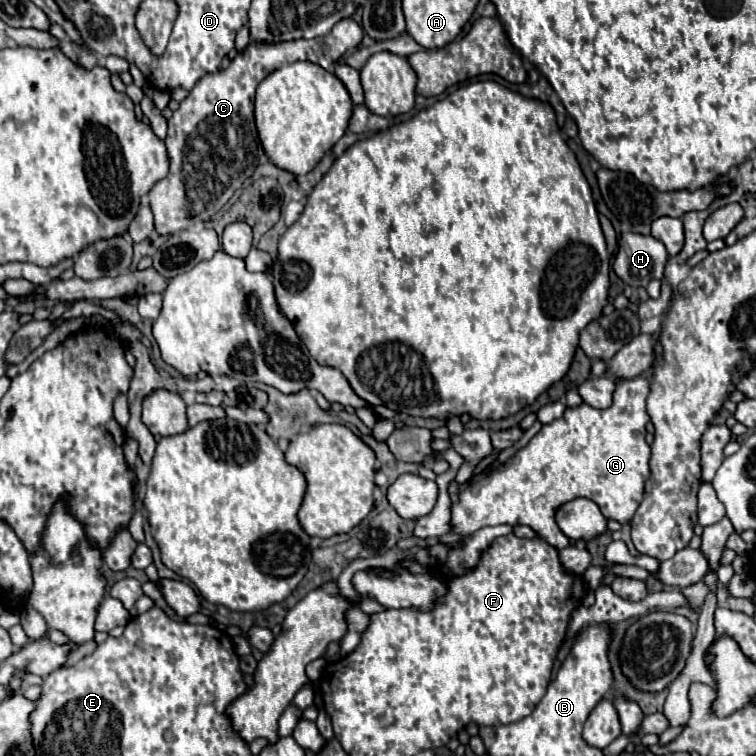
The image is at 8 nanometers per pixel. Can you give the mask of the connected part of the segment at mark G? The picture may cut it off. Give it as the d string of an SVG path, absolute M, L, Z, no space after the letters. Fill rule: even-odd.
M637 375L633 379L617 379L613 405L607 409L593 409L589 405L577 405L571 409L567 407L561 419L543 425L541 431L511 459L489 473L479 473L473 483L463 493L459 493L459 503L451 507L453 531L457 531L459 535L471 535L487 525L529 525L549 545L553 545L555 549L563 549L569 545L569 539L555 523L555 509L575 497L587 497L595 501L607 519L629 523L643 499L643 487L649 477L651 447L645 441L645 425L649 423L645 399L649 391L651 383L647 375Z

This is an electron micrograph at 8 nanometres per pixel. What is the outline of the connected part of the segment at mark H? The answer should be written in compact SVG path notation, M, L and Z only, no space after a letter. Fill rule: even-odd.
M623 233L615 253L613 271L631 287L647 287L651 279L663 279L667 251L651 235Z

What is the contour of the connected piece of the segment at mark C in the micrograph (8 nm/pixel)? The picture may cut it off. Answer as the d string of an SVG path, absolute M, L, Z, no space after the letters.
M341 19L341 21L333 27L331 33L325 35L325 37L317 37L310 40L295 39L295 41L285 41L285 43L253 43L253 41L251 41L243 51L239 51L239 53L235 55L235 59L231 61L231 65L229 65L227 69L221 69L221 71L217 71L217 73L213 73L213 75L205 75L205 79L199 79L197 85L189 91L189 97L185 97L185 99L179 103L179 109L177 109L177 111L173 113L173 117L167 121L169 131L167 131L165 145L167 145L167 157L169 157L169 173L167 173L167 177L163 177L161 181L157 181L157 183L151 187L151 191L147 193L149 203L151 203L151 211L153 211L153 215L155 215L155 231L157 231L159 235L173 235L173 233L177 233L179 229L185 229L187 223L197 223L197 221L205 221L205 219L213 217L213 215L233 197L233 193L245 183L245 179L253 175L253 171L255 171L255 167L257 167L257 147L259 147L259 135L257 135L255 119L253 119L253 99L255 99L255 89L257 89L257 85L259 85L269 73L273 73L275 69L279 69L279 67L283 67L283 65L287 65L287 63L293 63L293 61L297 61L297 59L299 59L299 61L309 59L311 63L317 63L317 65L321 65L323 69L329 69L329 67L331 67L333 63L337 63L349 49L355 49L355 47L361 43L361 39L363 39L361 27L359 27L353 19Z

